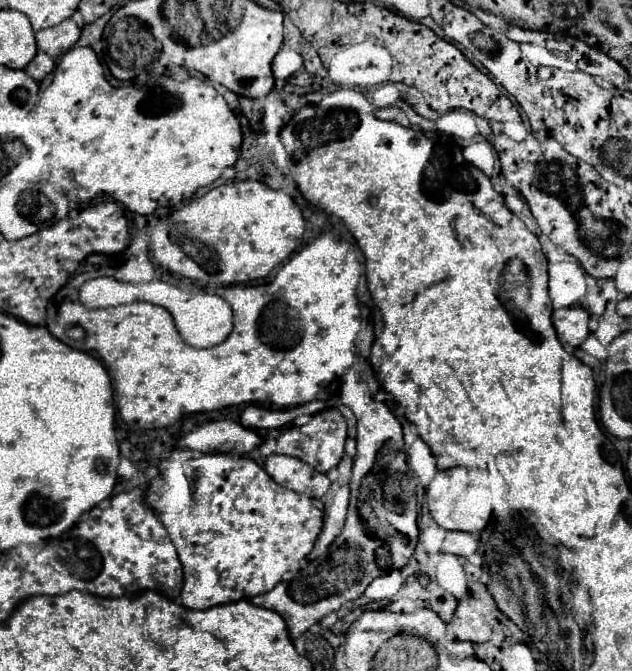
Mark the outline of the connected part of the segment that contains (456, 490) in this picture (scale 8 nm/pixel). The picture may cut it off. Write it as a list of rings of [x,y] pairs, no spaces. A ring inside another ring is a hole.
[[[467,467],[437,469],[435,479],[427,487],[427,507],[433,519],[447,531],[481,533],[493,515],[487,471],[467,469]]]

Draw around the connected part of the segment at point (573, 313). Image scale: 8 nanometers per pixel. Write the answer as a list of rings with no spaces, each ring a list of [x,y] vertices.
[[[583,305],[557,309],[553,315],[553,325],[561,341],[571,347],[579,347],[589,335],[589,311]]]

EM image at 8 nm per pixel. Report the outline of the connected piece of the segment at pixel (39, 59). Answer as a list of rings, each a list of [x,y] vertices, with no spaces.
[[[37,51],[37,55],[31,59],[31,63],[27,65],[27,73],[36,81],[42,81],[48,74],[53,72],[56,63],[45,51]]]

